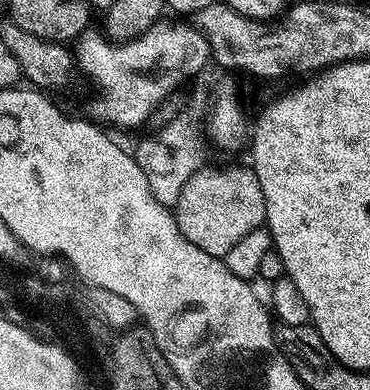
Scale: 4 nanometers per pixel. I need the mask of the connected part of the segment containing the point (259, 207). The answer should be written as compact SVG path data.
M203 166L192 174L191 179L180 190L173 215L177 227L189 243L203 248L209 255L224 258L241 237L259 229L265 223L266 201L253 167Z

